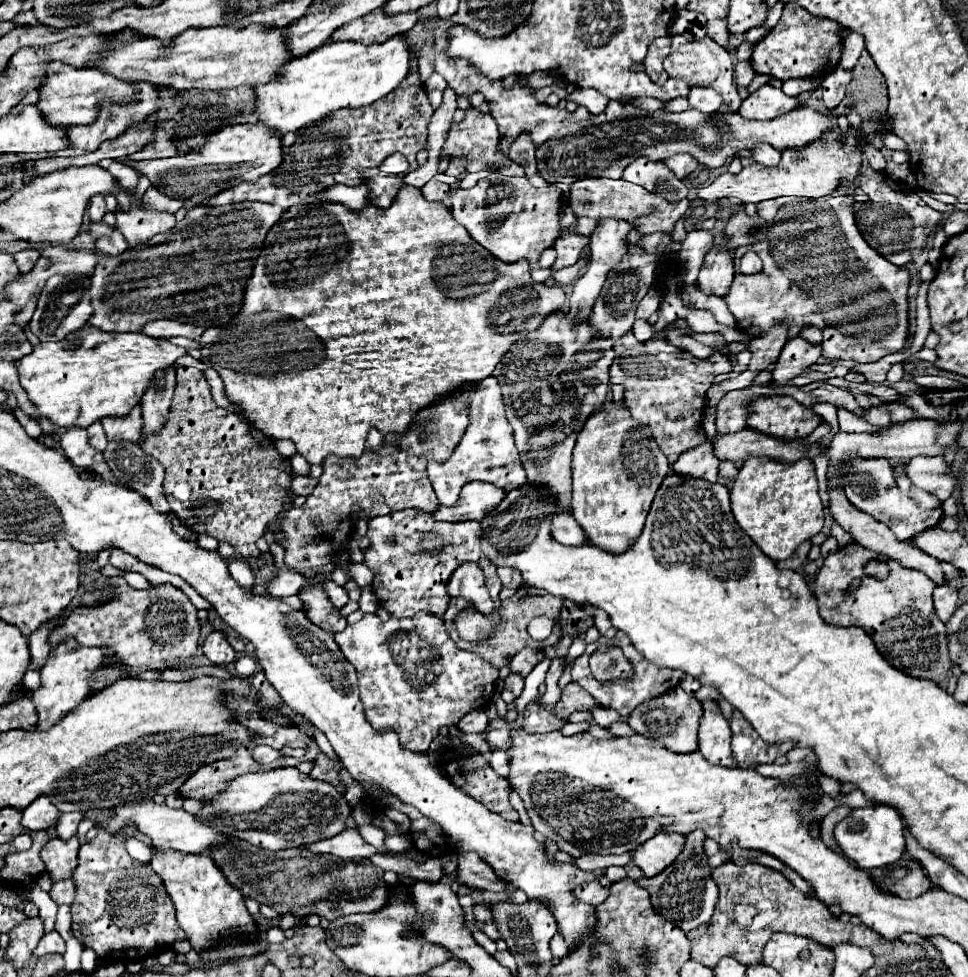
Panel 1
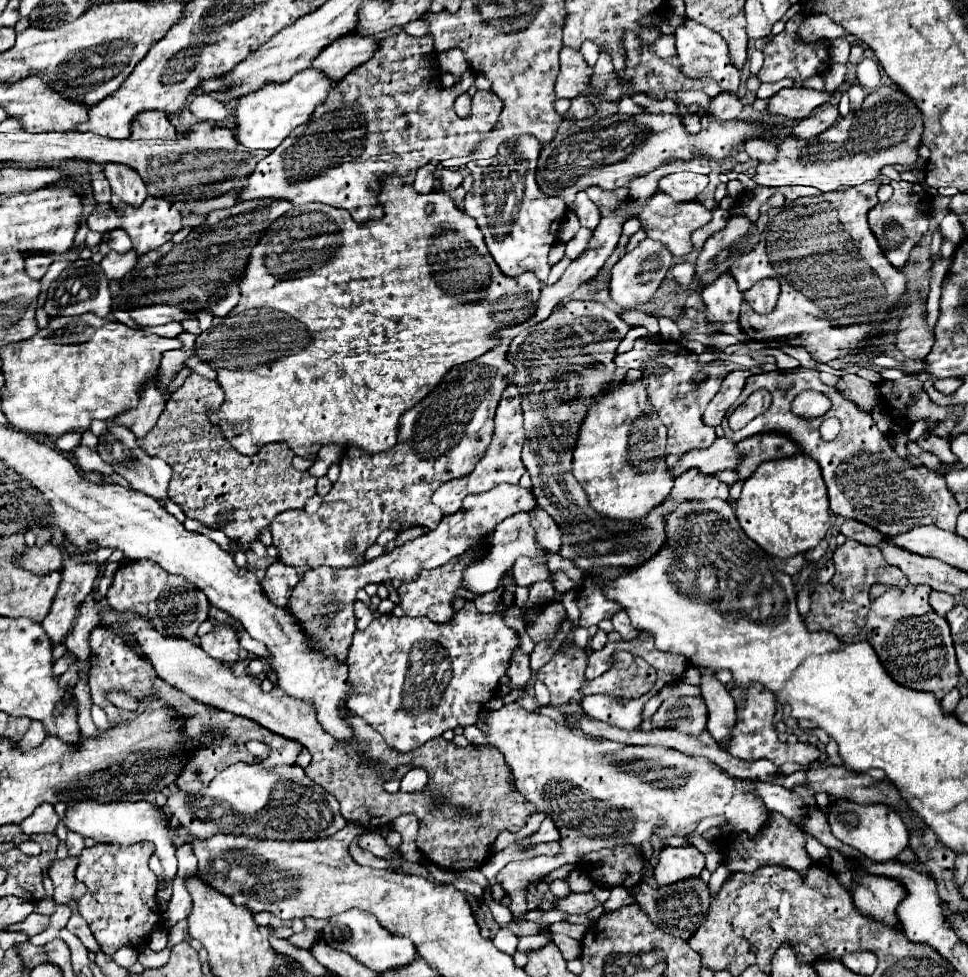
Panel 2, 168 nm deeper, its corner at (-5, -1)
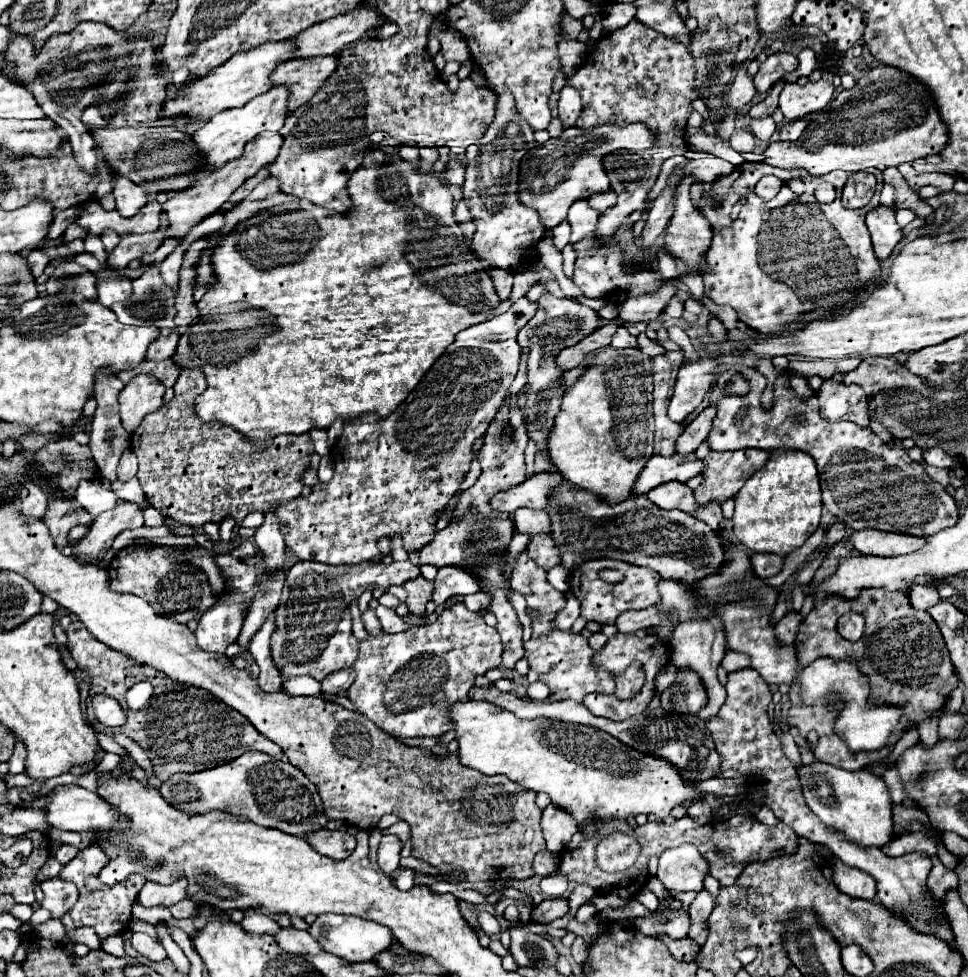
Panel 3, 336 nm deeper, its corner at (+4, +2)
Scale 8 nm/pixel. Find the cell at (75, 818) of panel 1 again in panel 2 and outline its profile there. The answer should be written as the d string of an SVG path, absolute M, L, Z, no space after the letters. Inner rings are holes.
M70 831L70 833L68 833L68 839L66 839L66 847L68 847L68 855L78 857L80 851L84 849L84 837Z

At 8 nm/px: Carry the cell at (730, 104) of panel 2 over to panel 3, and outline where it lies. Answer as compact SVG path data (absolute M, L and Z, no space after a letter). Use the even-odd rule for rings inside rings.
M741 68L735 76L735 82L731 82L731 90L725 94L725 104L731 110L741 110L745 104L751 102L751 98L757 94L753 80L749 78L747 70Z

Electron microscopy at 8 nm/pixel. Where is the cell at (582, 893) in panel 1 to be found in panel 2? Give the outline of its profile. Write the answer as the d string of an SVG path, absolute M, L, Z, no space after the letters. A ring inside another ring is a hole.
M570 893L564 899L558 899L554 903L556 909L568 913L568 915L584 915L596 907L596 899L592 893Z

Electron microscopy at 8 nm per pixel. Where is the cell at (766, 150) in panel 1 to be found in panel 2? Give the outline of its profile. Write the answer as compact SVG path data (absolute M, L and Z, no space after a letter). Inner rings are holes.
M750 137L744 143L744 151L756 159L756 161L772 161L776 157L776 147L772 145L772 141L768 139L760 139L760 137Z

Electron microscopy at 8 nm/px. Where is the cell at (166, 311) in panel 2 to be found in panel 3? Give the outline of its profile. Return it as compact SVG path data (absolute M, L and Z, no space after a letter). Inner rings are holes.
M101 278L97 282L99 302L111 308L115 302L125 302L131 298L131 282L127 278Z

